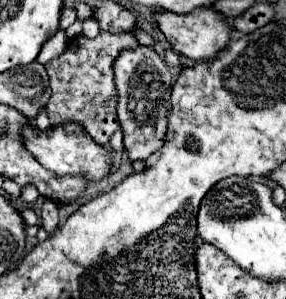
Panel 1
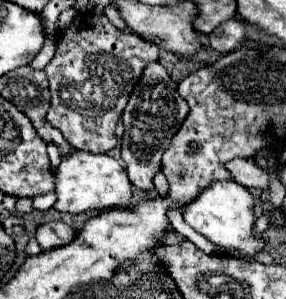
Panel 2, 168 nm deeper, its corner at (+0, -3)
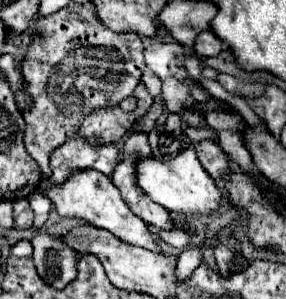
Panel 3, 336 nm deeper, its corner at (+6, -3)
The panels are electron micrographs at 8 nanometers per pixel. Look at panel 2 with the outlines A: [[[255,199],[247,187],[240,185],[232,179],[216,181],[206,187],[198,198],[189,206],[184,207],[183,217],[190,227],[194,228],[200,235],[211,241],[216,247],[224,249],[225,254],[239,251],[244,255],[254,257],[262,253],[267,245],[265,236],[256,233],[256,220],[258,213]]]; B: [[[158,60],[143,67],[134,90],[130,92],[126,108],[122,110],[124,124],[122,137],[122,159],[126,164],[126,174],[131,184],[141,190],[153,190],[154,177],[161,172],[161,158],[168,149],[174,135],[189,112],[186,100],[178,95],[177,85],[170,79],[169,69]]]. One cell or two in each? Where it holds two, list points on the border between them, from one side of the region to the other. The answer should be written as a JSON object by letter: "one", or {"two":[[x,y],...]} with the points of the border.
{"A":"one","B":"one"}

